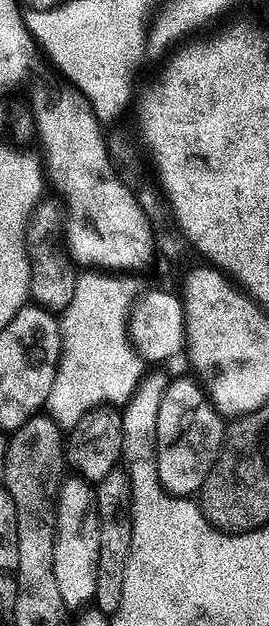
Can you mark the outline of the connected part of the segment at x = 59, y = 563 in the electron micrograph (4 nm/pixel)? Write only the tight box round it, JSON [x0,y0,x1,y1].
[54,477,100,609]

